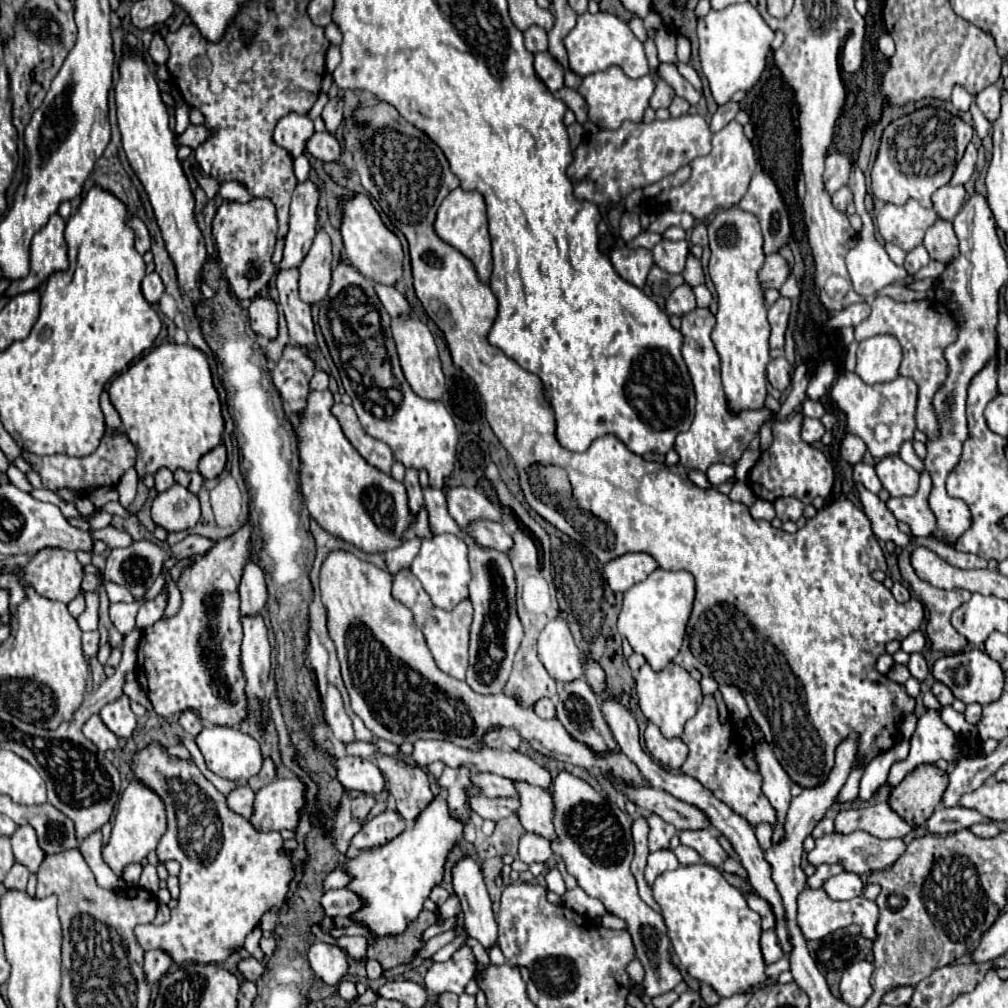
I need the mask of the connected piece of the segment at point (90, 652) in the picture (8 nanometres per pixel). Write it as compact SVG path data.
M98 631L82 633L82 647L84 647L84 655L88 659L92 659L98 653L98 641L100 641L100 633Z

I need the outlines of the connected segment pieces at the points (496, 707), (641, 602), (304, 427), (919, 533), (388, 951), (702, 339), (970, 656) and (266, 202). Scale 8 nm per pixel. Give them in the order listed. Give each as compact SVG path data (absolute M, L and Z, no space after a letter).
M332 551L322 563L320 593L322 603L328 609L328 633L338 651L338 659L342 665L342 679L352 701L352 711L364 721L364 725L372 731L374 737L392 741L396 745L416 743L420 739L446 739L458 747L472 749L474 743L478 743L490 727L512 727L520 733L522 739L526 739L538 753L546 757L558 759L562 763L572 763L584 769L598 767L602 773L612 769L614 775L624 779L626 783L648 785L648 781L640 775L638 767L630 763L620 749L612 751L608 757L592 755L592 751L588 751L584 743L576 743L564 731L564 725L558 719L540 719L534 713L534 709L524 707L502 693L500 695L474 693L466 681L458 681L448 673L440 671L432 653L428 651L422 631L416 627L412 619L412 611L400 601L396 601L390 589L392 589L392 575L388 571L382 571L372 563L360 561L348 551Z
M656 569L654 573L648 575L646 581L636 583L624 593L624 605L618 615L618 631L622 637L626 637L632 645L632 649L640 655L646 657L650 667L654 671L662 671L680 651L682 639L686 635L686 623L692 611L692 601L694 601L694 577L688 571L666 571L666 569Z
M328 389L312 391L308 407L298 415L296 435L300 449L300 487L304 503L316 523L362 553L384 553L404 545L404 533L414 523L406 487L378 471L344 437L340 423L330 413L334 397Z
M926 469L920 471L920 489L912 497L890 499L886 505L898 521L910 525L914 537L930 537L936 533L936 517L928 507L928 491L932 487L930 475Z
M422 911L416 923L408 925L408 931L404 935L398 935L396 939L376 939L374 947L368 947L368 959L376 959L382 969L392 969L396 965L410 963L416 953L424 947L422 933L426 927L434 925L438 921L436 913Z
M696 307L682 317L682 329L680 329L682 335L684 335L682 355L684 355L684 361L688 365L692 385L694 385L694 391L696 391L696 415L694 415L692 427L688 431L680 433L676 437L676 443L674 443L674 449L680 457L680 465L686 471L706 471L714 463L736 465L740 461L742 453L748 449L750 441L758 435L760 427L766 421L788 418L804 403L805 391L809 382L806 365L798 365L792 375L791 391L777 413L770 411L768 407L732 413L728 409L728 401L726 401L724 387L722 387L722 381L720 381L720 359L718 359L714 343L710 339L710 333L712 333L714 325L716 325L716 319L710 313L710 309Z
M980 649L940 657L932 667L932 675L934 675L936 681L944 683L954 693L956 699L964 701L966 705L970 705L970 703L988 705L988 703L996 701L1002 695L1002 689L1004 689L1004 671L1000 669L998 661L994 661L990 655L986 655Z
M254 197L248 203L230 202L224 203L214 217L212 233L216 239L218 257L222 261L226 279L236 293L238 299L252 299L258 293L264 293L268 289L270 279L274 277L274 265L272 265L272 253L276 245L276 209L270 199L266 197Z

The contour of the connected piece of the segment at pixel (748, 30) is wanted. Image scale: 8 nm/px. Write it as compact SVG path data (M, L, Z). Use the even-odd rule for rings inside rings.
M734 3L722 11L710 11L704 19L700 19L698 39L700 65L708 79L712 97L718 105L724 105L736 91L750 91L756 85L766 67L774 31L764 23L756 7L750 3Z

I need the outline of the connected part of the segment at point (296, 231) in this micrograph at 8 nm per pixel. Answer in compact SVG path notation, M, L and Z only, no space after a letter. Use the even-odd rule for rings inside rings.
M308 179L300 183L292 193L290 205L290 231L286 235L284 259L280 269L298 267L312 245L316 235L316 209L318 209L318 187Z

